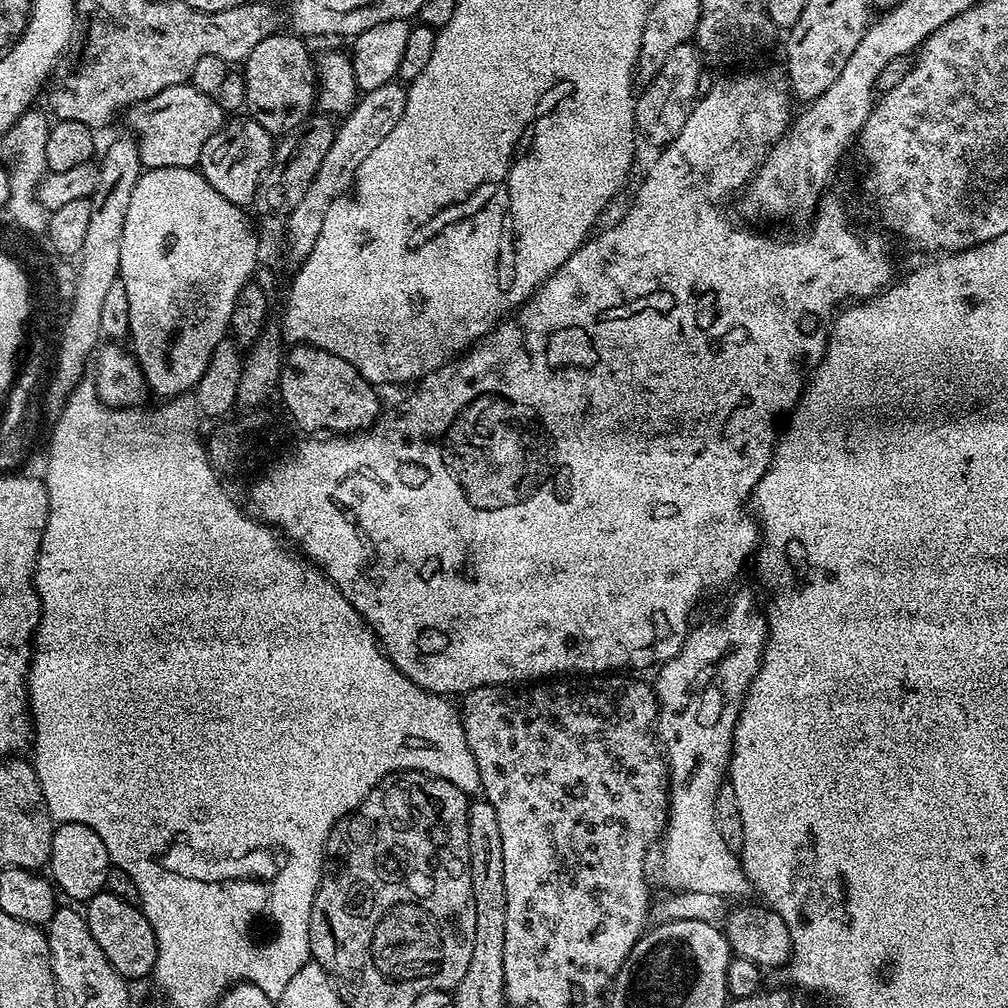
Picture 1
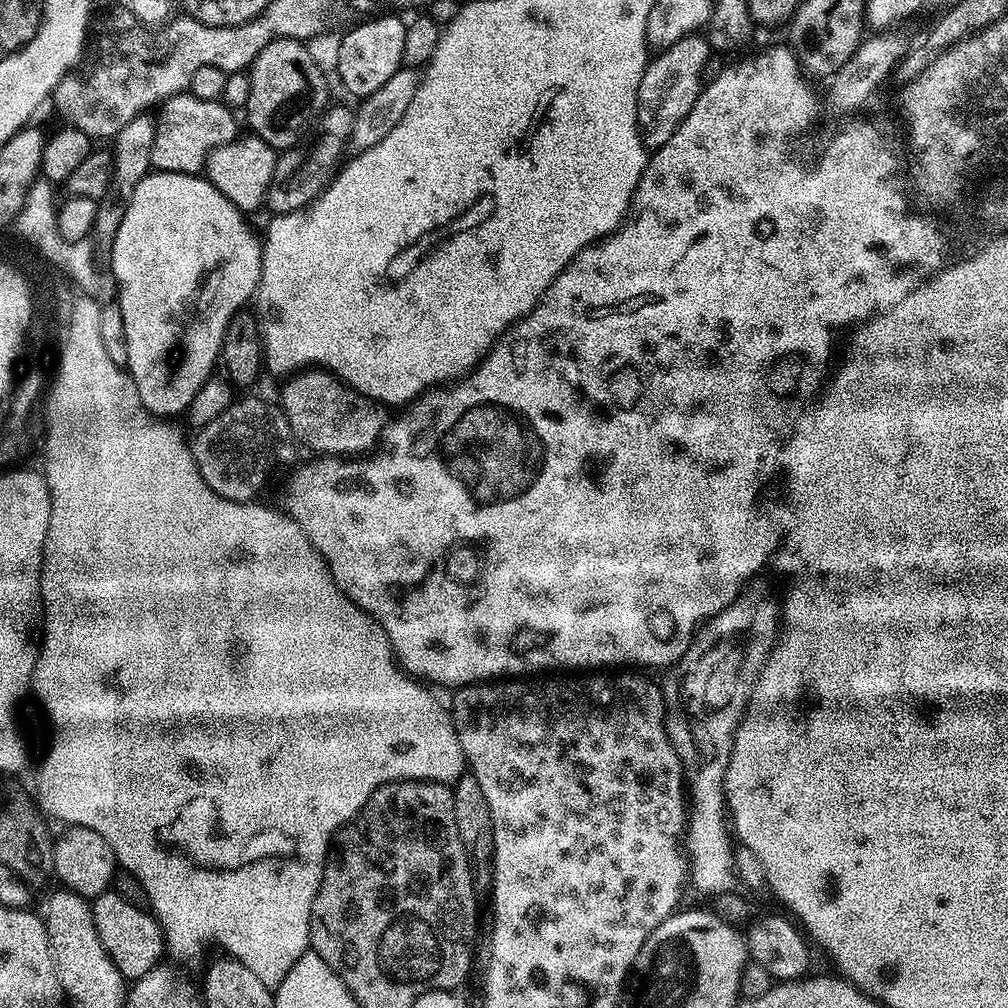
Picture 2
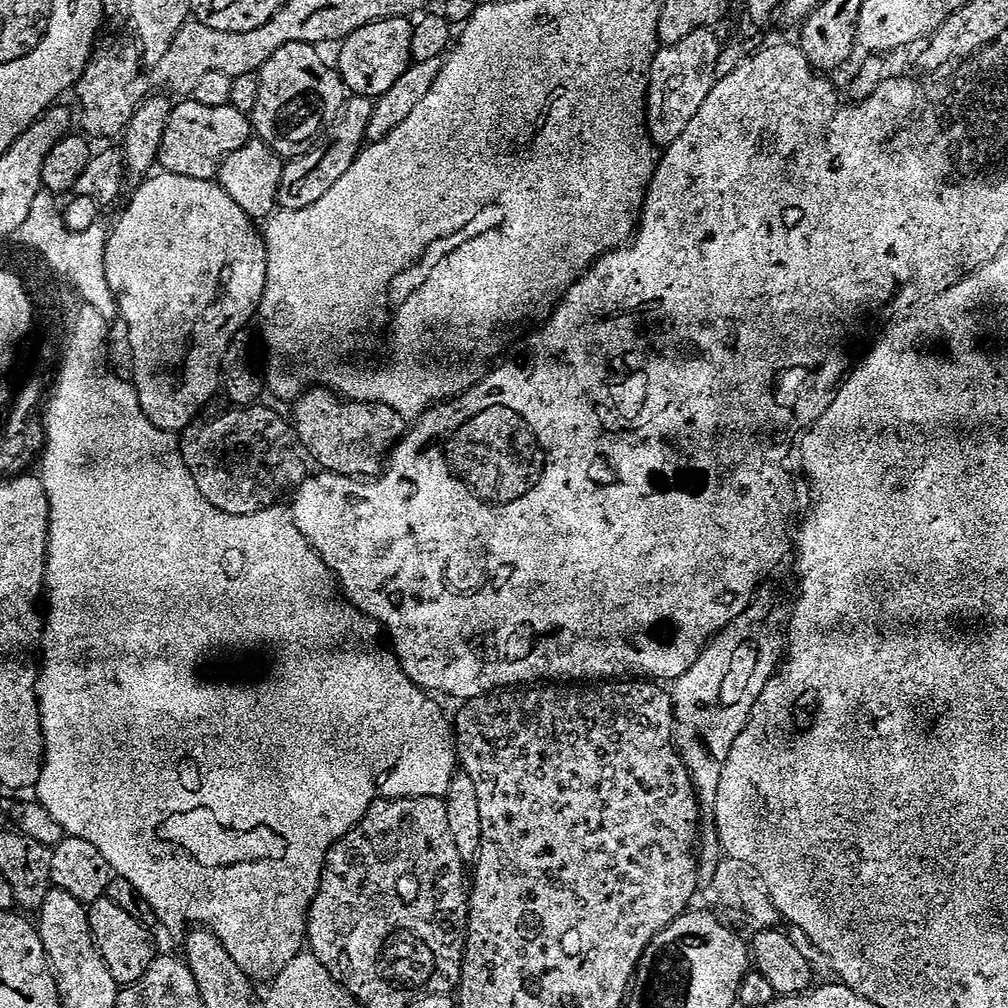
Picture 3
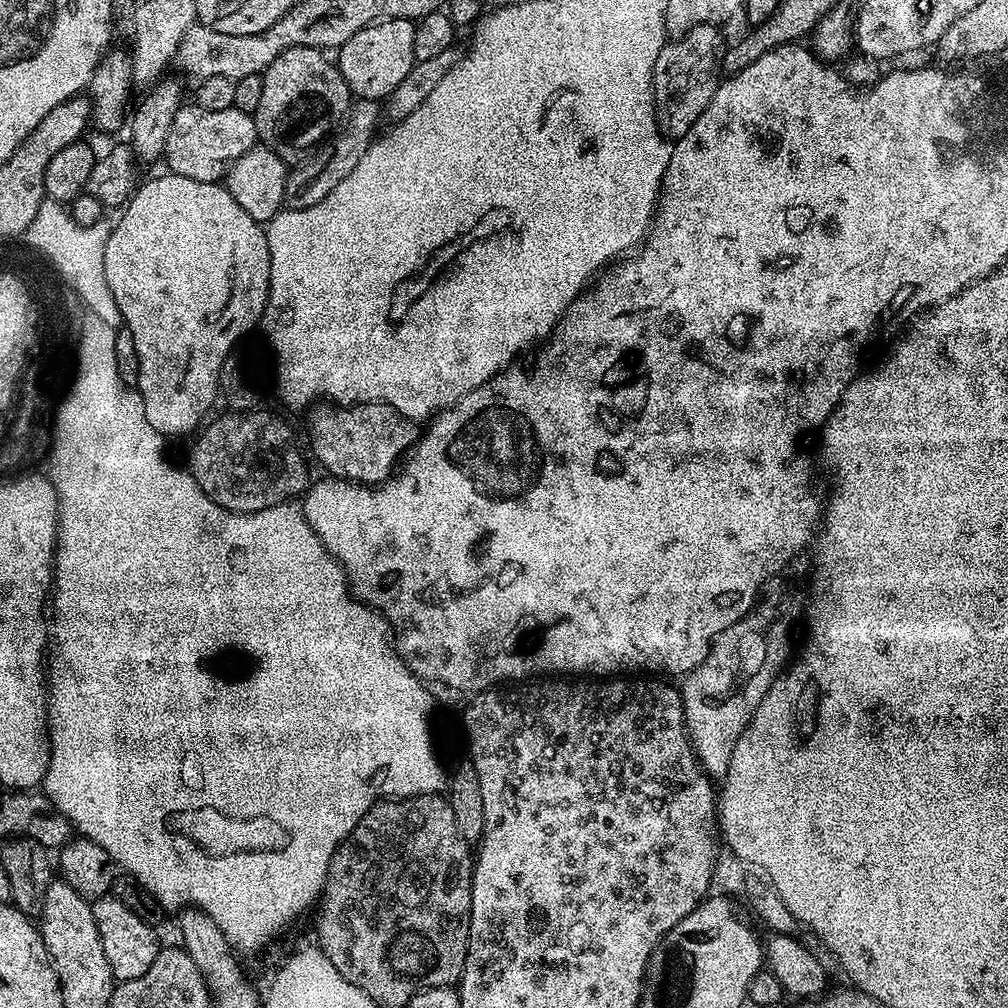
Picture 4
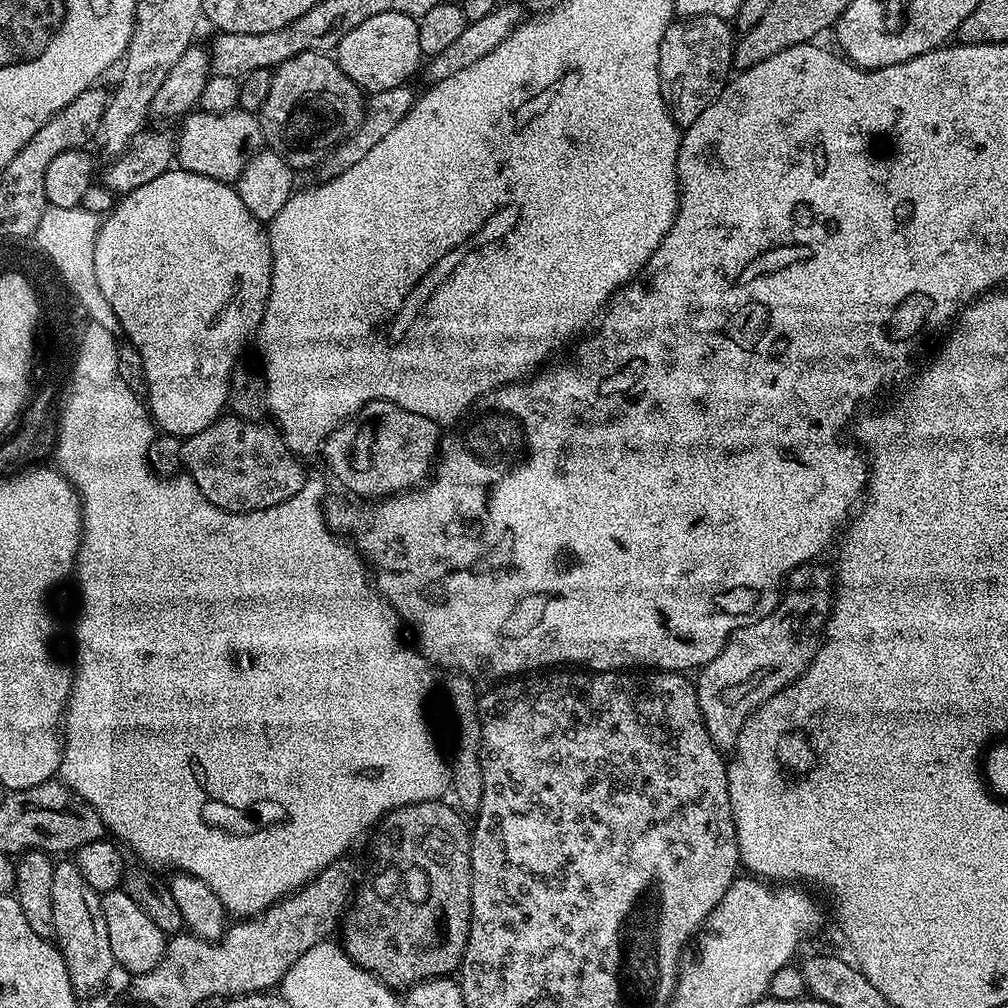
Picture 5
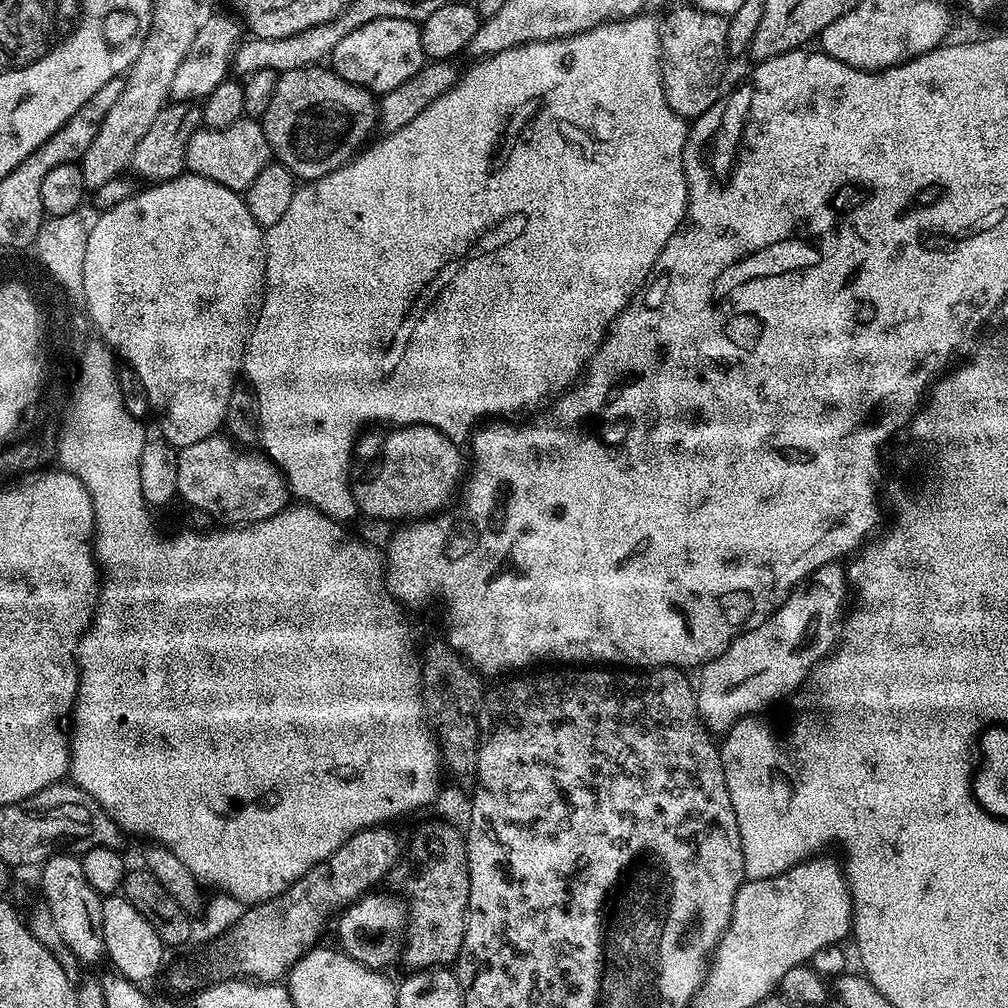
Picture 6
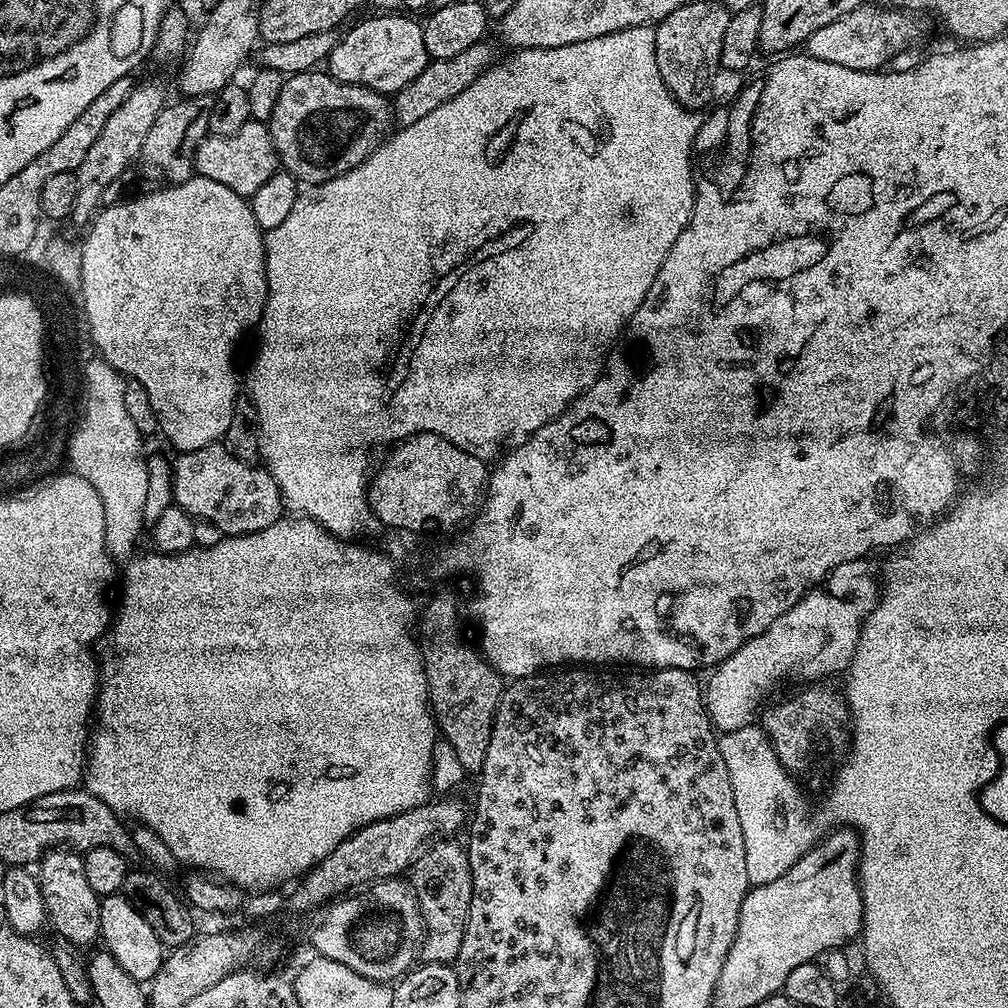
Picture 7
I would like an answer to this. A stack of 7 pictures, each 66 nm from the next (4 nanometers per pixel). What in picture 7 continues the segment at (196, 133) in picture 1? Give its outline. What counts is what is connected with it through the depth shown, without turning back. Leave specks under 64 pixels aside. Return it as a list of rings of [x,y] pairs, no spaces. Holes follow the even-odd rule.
[[[248,120],[246,122],[246,126],[242,126],[242,130],[238,134],[230,134],[229,136],[213,136],[211,134],[205,135],[205,140],[202,139],[197,143],[196,150],[194,153],[194,168],[197,173],[203,179],[206,180],[213,180],[214,182],[222,182],[222,186],[226,186],[230,190],[234,190],[234,194],[236,196],[243,196],[245,198],[251,198],[253,194],[258,190],[258,186],[262,186],[268,179],[275,174],[275,172],[278,170],[278,157],[276,154],[276,147],[274,146],[274,142],[270,138],[270,134],[268,133],[268,126],[267,123],[258,121],[258,120]]]

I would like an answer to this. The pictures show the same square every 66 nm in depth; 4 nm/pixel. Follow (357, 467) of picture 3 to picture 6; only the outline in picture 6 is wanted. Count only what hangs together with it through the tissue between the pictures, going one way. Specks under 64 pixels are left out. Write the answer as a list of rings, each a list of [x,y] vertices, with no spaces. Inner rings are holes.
[[[409,424],[394,432],[392,448],[388,444],[380,448],[380,465],[376,473],[369,480],[360,480],[357,484],[355,481],[350,495],[361,513],[376,520],[406,522],[431,517],[453,499],[466,468],[465,457],[464,460],[460,457],[457,441],[428,424]]]

